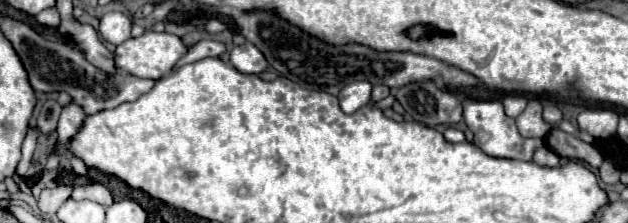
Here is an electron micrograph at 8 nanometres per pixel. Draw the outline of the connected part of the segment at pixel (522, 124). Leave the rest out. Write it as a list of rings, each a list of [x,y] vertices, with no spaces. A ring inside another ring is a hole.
[[[531,101],[527,103],[525,111],[515,119],[517,121],[517,129],[523,137],[545,137],[549,131],[545,129],[545,121],[541,117],[541,103],[539,101]]]

